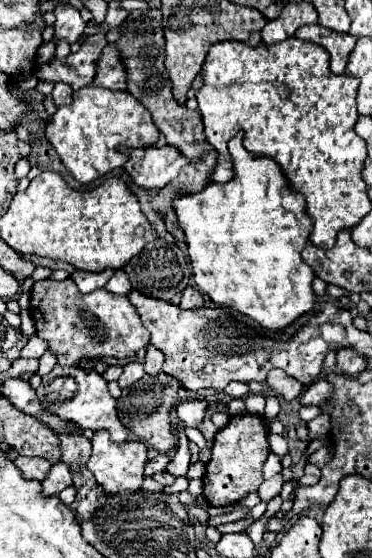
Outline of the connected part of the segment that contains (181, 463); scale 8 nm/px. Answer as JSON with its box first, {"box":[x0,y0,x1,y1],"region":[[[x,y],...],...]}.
{"box":[167,421,189,477],"region":[[[177,421],[177,427],[175,427],[175,433],[177,433],[177,447],[175,447],[175,453],[167,465],[167,471],[175,477],[179,475],[187,475],[187,469],[189,469],[189,439],[185,435],[185,425],[183,421]]]}

